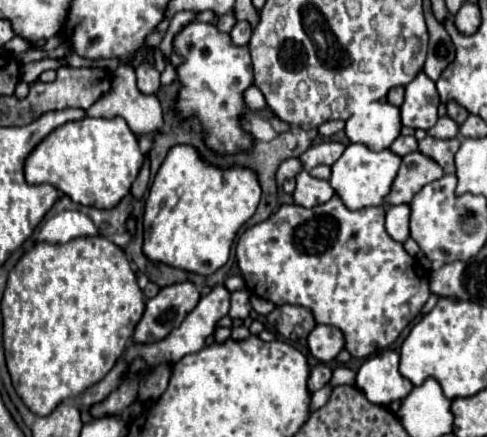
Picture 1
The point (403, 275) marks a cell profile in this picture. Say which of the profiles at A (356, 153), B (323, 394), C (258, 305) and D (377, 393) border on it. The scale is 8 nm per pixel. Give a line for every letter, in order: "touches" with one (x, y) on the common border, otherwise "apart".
A: touches (358, 208)
B: apart
C: touches (264, 298)
D: touches (377, 351)

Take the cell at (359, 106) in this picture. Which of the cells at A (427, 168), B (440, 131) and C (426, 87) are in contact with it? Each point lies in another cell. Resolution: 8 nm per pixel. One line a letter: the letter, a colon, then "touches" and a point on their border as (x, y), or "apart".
A: apart
B: apart
C: touches (400, 117)

